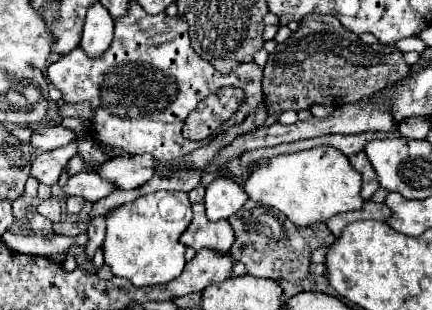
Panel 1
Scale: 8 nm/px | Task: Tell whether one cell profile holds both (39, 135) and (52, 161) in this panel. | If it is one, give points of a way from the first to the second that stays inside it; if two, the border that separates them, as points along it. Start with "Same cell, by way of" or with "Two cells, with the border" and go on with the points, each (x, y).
Two cells, with the border (38, 152), (53, 151), (54, 149), (58, 149), (58, 147), (69, 146), (71, 142), (77, 142)

